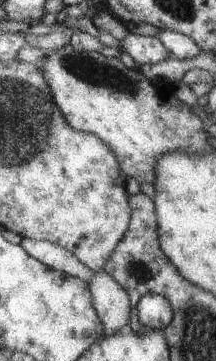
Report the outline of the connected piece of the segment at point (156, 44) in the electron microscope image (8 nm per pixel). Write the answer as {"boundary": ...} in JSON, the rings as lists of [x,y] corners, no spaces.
{"boundary":[[[129,33],[127,38],[121,41],[119,49],[129,53],[139,66],[157,64],[157,62],[163,62],[163,60],[173,57],[172,52],[163,44],[157,34],[142,36]]]}

